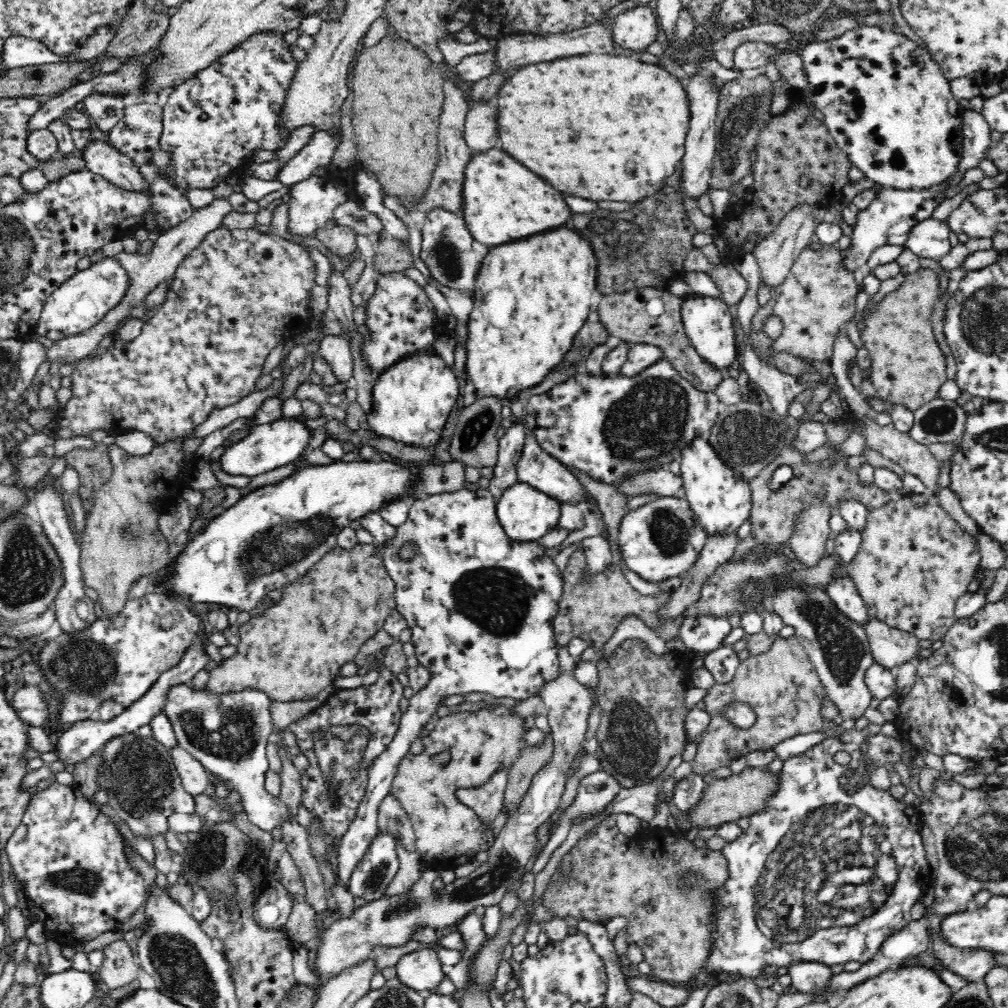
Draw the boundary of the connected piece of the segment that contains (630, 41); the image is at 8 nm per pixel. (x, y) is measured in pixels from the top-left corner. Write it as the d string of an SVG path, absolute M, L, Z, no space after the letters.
M647 5L626 10L614 18L614 40L620 48L642 54L658 40L658 23L656 13Z

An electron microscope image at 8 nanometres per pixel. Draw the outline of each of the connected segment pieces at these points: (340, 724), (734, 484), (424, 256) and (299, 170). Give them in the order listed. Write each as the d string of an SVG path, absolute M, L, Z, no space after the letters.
M383 666L380 678L372 686L352 690L334 689L333 694L315 712L291 725L301 755L309 761L309 767L300 774L304 787L301 802L312 817L320 816L323 830L332 837L333 857L338 840L357 818L370 767L398 733L404 712L399 705L403 688L397 675L391 674Z
M698 437L683 450L680 472L684 498L693 510L695 521L705 528L708 535L720 537L735 534L748 520L752 508L749 482L722 462L706 438Z
M437 209L428 214L420 237L422 250L419 256L430 270L433 279L450 287L473 290L479 271L473 250L474 239L463 216Z
M317 131L314 138L296 156L290 158L277 172L275 180L287 187L312 177L312 171L319 166L328 165L338 147L335 136L328 132Z

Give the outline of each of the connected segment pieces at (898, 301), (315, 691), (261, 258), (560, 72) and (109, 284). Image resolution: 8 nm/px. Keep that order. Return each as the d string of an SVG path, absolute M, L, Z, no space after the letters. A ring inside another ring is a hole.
M921 268L916 273L906 275L906 280L897 290L884 294L884 298L872 310L864 312L862 343L870 354L870 382L879 398L902 404L911 411L922 408L934 399L937 390L948 380L946 357L939 348L932 330L932 312L936 308L938 298L940 276L930 268Z
M375 542L371 544L357 543L350 549L344 549L338 545L330 554L326 554L320 562L316 563L311 573L304 577L302 581L294 585L286 586L282 590L282 598L275 602L270 608L266 608L256 618L248 618L242 621L238 627L240 642L237 644L236 656L228 658L224 664L215 667L210 673L210 678L204 686L204 693L220 697L231 693L245 692L246 690L258 690L268 696L269 700L284 702L292 701L312 701L319 697L325 689L333 688L334 682L340 677L340 668L344 664L353 662L359 652L359 648L372 638L380 629L383 628L386 617L396 609L395 603L395 582L388 574L387 568L383 565L380 551L377 550Z
M224 225L218 226L216 230L206 234L204 240L184 255L177 266L177 270L170 284L170 290L164 296L164 302L159 306L154 316L150 316L144 326L142 326L141 334L136 336L134 340L123 342L115 340L112 346L93 357L83 358L82 361L73 368L71 374L72 381L72 398L58 412L55 420L58 430L70 430L69 434L72 438L88 438L94 432L106 432L114 430L114 426L124 431L136 430L148 434L154 441L155 446L166 444L168 441L177 439L178 437L189 438L194 436L196 428L200 424L204 424L208 420L208 416L212 414L212 410L226 408L226 406L234 406L238 404L242 398L246 398L251 392L256 390L256 382L262 374L264 362L271 351L280 344L280 340L288 341L286 334L298 335L298 332L306 330L313 325L312 311L308 302L310 302L310 290L317 287L315 284L316 264L311 260L309 249L300 244L293 243L282 237L274 236L271 233L262 233L256 228L226 228Z
M586 54L586 56L570 56L552 62L540 62L519 68L510 78L506 79L497 96L494 98L498 116L498 136L502 142L502 150L510 154L516 162L524 164L534 174L542 174L546 182L550 182L556 190L566 192L568 196L586 198L586 200L608 200L608 202L638 203L648 197L656 196L666 190L664 180L674 172L676 164L685 155L686 132L689 131L689 108L684 87L684 81L670 74L660 64L646 63L635 60L634 57L616 54ZM584 180L586 186L580 188L578 182Z
M116 255L105 257L86 270L78 270L47 298L34 331L54 342L82 334L114 308L127 285L127 271Z

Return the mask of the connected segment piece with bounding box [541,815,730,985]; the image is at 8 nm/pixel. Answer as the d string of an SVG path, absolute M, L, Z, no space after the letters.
M616 816L604 818L598 826L588 830L573 848L570 848L562 860L558 862L554 874L552 874L546 890L542 894L542 906L548 908L550 914L560 918L576 918L576 920L588 920L590 922L604 924L619 916L625 920L626 942L636 944L642 949L644 961L652 968L653 980L665 981L666 984L685 985L703 969L708 968L708 962L712 954L712 932L716 930L716 910L720 906L720 900L711 900L705 897L701 900L699 892L683 892L677 885L678 877L684 871L702 871L708 879L709 890L724 888L724 884L730 878L728 859L721 850L710 848L698 848L694 846L686 836L662 836L670 834L668 830L656 830L658 834L650 836L628 836L624 838L624 832L620 832L616 824Z

